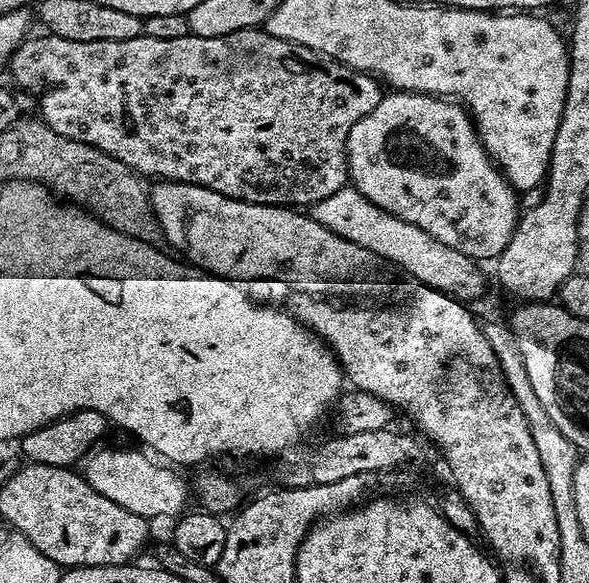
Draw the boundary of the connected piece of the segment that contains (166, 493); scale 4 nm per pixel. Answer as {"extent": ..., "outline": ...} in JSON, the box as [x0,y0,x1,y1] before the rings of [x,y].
{"extent":[84,451,192,521],"outline":[[[97,451],[85,460],[84,474],[88,485],[92,485],[96,493],[108,497],[108,501],[116,501],[116,505],[128,509],[128,513],[136,513],[147,521],[155,521],[161,515],[178,517],[187,510],[186,502],[192,499],[192,491],[186,488],[173,466],[163,465],[149,454],[141,455],[138,451]]]}

